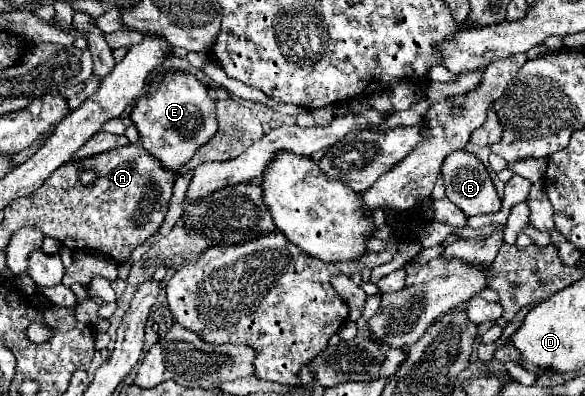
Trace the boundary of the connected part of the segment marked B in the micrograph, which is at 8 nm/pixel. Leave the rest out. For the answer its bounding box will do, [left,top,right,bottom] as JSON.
[443,151,501,215]

